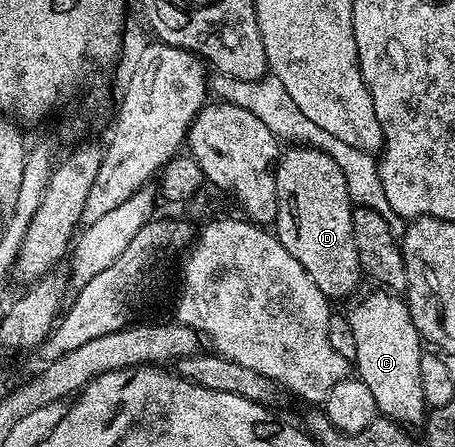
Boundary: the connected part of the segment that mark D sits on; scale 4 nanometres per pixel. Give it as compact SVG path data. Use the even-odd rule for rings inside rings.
M290 145L281 152L274 176L278 212L272 231L280 245L304 265L308 277L316 281L320 293L327 299L337 301L345 295L353 296L359 290L360 280L358 250L352 233L354 207L340 165L320 149Z

